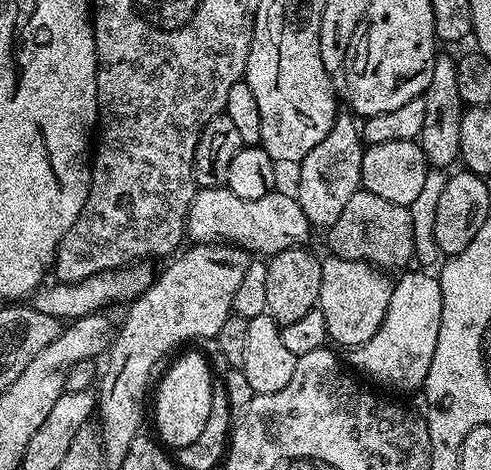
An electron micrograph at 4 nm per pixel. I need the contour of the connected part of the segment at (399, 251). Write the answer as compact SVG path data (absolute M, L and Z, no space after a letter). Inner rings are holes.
M363 188L358 189L354 192L354 196L350 196L350 200L346 204L346 208L342 208L341 214L338 216L338 220L334 220L334 224L327 227L326 234L328 234L328 246L333 255L337 258L345 258L346 260L354 260L355 262L369 262L370 265L375 266L385 272L393 272L392 270L399 271L401 268L399 266L404 266L407 262L411 263L413 261L413 254L415 252L414 248L414 229L411 223L411 212L409 207L399 206L398 204L390 204L390 200L382 200L382 196L374 196L374 192L365 190Z

